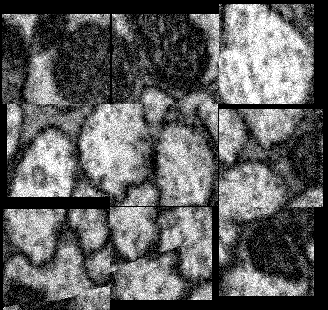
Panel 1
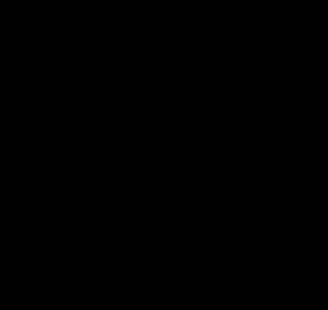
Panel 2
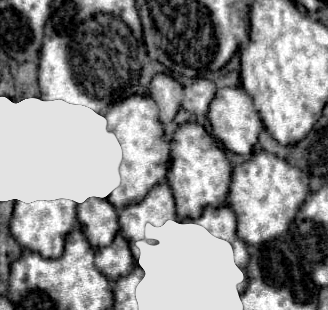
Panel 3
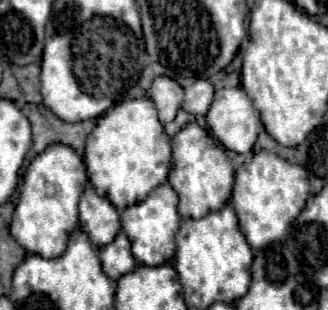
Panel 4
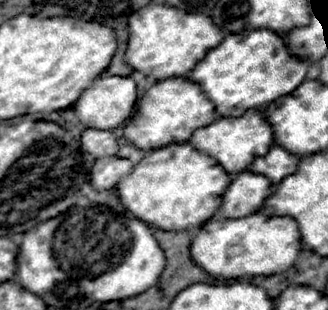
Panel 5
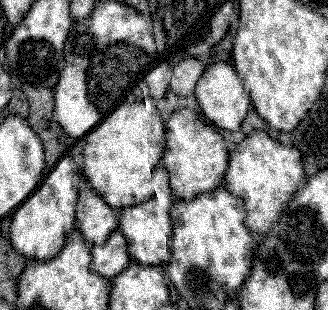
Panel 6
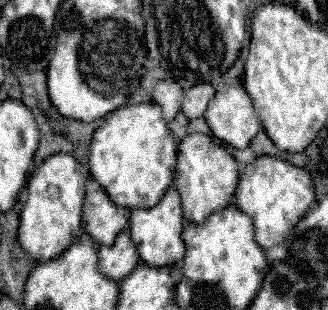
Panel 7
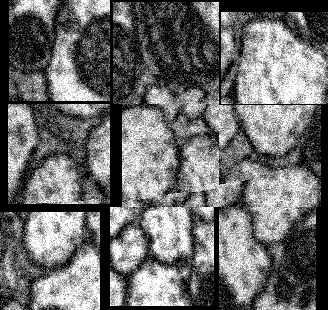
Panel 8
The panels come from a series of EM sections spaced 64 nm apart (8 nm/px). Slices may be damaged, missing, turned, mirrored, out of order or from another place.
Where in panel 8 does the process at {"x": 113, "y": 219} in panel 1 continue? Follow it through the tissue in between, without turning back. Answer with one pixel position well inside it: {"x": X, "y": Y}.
{"x": 168, "y": 225}

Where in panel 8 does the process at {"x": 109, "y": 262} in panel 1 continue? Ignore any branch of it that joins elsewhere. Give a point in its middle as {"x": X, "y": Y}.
{"x": 130, "y": 249}

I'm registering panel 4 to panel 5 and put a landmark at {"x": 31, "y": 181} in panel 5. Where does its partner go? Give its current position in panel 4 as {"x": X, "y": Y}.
{"x": 184, "y": 21}

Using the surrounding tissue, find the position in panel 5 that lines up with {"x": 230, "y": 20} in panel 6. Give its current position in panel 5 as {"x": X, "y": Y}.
{"x": 32, "y": 119}

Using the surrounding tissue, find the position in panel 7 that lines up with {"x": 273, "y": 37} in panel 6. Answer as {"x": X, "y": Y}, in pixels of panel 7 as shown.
{"x": 282, "y": 57}

